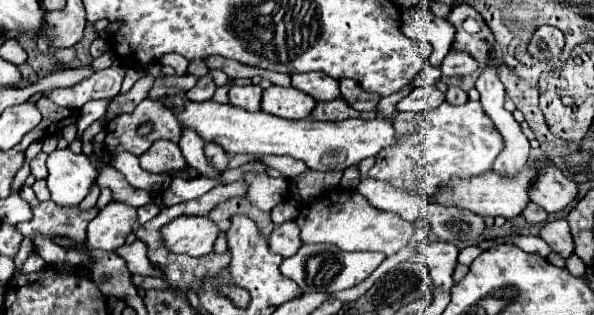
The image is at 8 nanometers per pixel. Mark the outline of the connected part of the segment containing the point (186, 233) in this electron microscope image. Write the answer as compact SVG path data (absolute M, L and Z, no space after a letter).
M180 216L160 230L162 242L170 252L190 256L212 254L218 234L220 228L206 216Z

